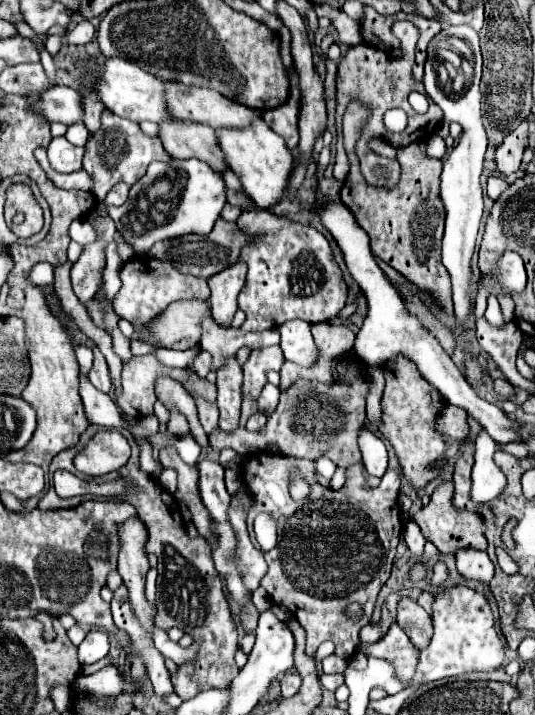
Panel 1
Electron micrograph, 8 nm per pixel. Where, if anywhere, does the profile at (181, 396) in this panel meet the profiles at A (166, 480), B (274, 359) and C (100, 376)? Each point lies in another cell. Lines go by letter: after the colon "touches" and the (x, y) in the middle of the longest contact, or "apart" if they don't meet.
A: apart
B: apart
C: apart

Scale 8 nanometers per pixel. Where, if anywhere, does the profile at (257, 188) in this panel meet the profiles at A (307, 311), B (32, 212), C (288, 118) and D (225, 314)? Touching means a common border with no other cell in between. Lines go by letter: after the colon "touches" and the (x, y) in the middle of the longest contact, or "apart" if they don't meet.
A: touches (262, 208)
B: apart
C: touches (276, 133)
D: apart

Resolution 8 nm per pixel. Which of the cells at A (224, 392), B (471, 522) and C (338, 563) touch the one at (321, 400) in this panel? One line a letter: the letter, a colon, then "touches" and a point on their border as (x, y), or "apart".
A: touches (227, 431)
B: apart
C: touches (254, 453)

